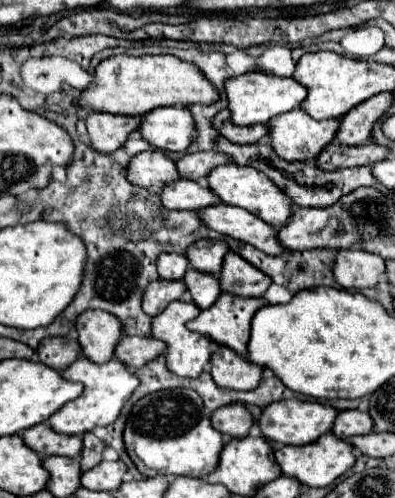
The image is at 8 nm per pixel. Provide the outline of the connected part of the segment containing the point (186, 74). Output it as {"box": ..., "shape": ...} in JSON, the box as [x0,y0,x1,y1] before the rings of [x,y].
{"box":[76,55,220,115],"shape":[[[118,55],[102,61],[96,67],[94,83],[76,99],[82,107],[94,107],[96,111],[118,113],[118,115],[146,115],[166,105],[194,105],[194,103],[216,103],[220,93],[206,79],[198,65],[180,61],[174,55],[144,55],[128,57]]]}

